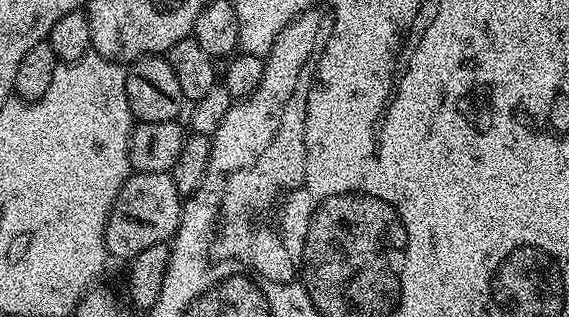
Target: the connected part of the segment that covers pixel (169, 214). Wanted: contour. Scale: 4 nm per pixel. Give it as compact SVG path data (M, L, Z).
M171 172L131 173L124 181L106 222L106 250L123 261L129 261L157 243L173 240L182 220L184 196L178 192Z

